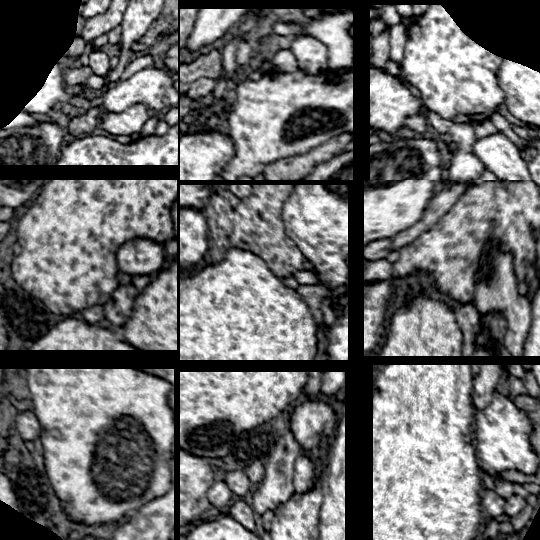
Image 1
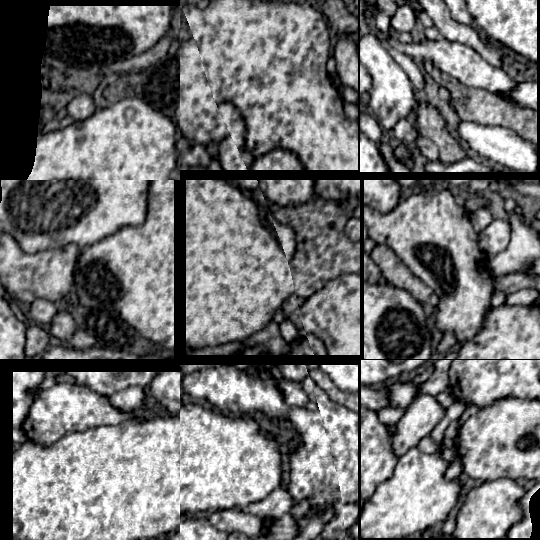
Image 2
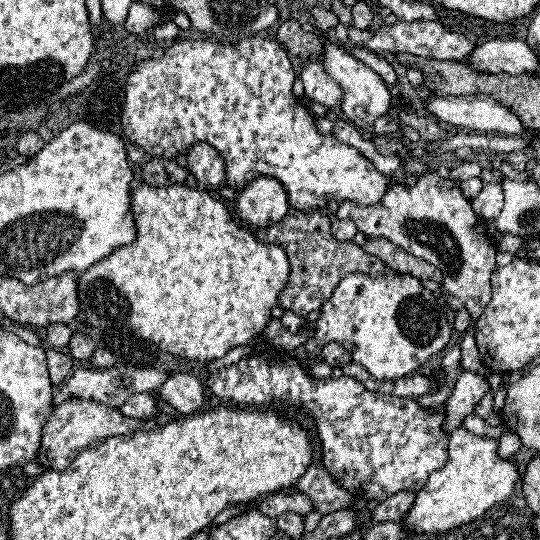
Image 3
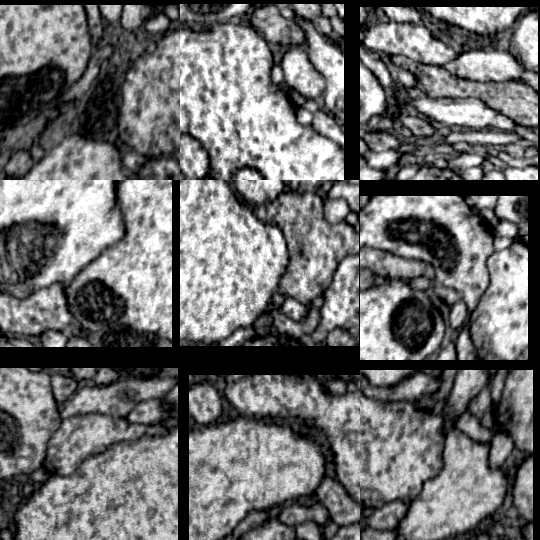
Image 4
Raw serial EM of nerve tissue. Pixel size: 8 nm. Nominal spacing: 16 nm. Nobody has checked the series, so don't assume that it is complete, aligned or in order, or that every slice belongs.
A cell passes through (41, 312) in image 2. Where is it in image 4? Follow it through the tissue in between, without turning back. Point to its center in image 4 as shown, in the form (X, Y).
(53, 341)

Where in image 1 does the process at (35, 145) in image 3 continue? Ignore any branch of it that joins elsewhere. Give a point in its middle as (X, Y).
(28, 425)

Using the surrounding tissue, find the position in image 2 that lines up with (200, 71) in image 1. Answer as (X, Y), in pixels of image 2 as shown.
(443, 143)

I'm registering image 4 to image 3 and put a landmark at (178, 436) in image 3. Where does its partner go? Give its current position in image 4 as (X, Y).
(197, 445)

